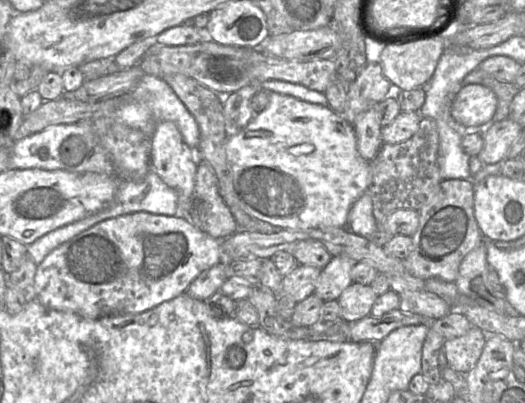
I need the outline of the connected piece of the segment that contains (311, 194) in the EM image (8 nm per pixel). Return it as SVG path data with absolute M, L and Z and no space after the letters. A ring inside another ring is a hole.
M265 90L269 94L269 104L261 112L255 114L248 125L236 135L226 138L225 151L228 165L232 173L234 192L239 205L249 216L267 222L281 230L307 230L314 228L342 228L348 223L348 214L351 206L365 192L371 184L370 162L364 160L357 149L357 138L354 126L343 115L338 114L329 106L309 103L293 96L279 94Z

